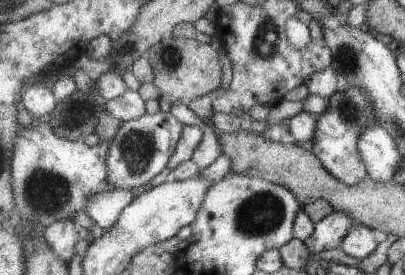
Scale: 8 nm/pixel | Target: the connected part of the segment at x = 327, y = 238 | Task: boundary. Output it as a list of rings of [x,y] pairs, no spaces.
[[[335,211],[316,224],[315,232],[306,240],[313,255],[325,250],[340,248],[344,238],[355,228],[357,222],[347,213]]]

